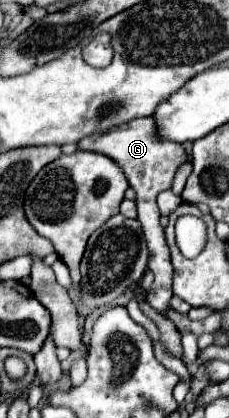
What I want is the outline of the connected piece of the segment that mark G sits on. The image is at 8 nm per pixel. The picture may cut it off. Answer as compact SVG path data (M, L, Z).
M136 118L130 120L126 124L114 126L106 132L100 134L92 134L86 136L78 142L80 150L88 150L88 152L98 152L108 156L110 160L114 160L122 172L126 174L128 184L134 188L136 192L136 208L138 208L138 220L142 224L146 242L148 242L148 250L150 250L150 262L148 268L154 272L154 284L150 286L148 294L146 294L146 302L162 316L166 316L168 308L170 308L170 298L172 294L172 262L170 262L170 250L164 238L164 228L160 224L160 210L156 206L156 196L164 190L168 190L172 186L172 178L176 168L186 162L186 152L182 148L182 144L176 142L166 142L160 140L160 136L156 134L154 128L154 120L152 118Z

